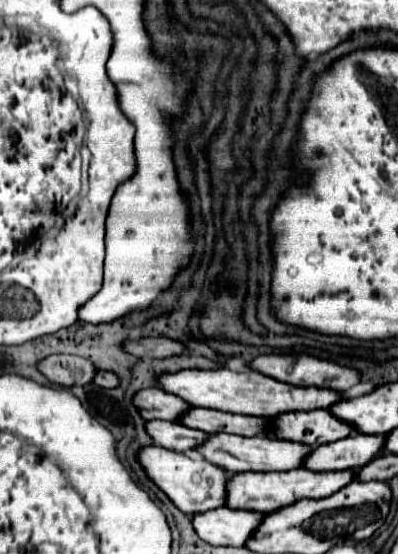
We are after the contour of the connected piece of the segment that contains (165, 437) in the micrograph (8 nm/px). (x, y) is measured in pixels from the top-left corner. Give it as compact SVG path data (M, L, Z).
M166 420L146 422L146 432L154 444L176 452L192 450L206 438L206 434L200 430L192 430L178 422L166 422Z

